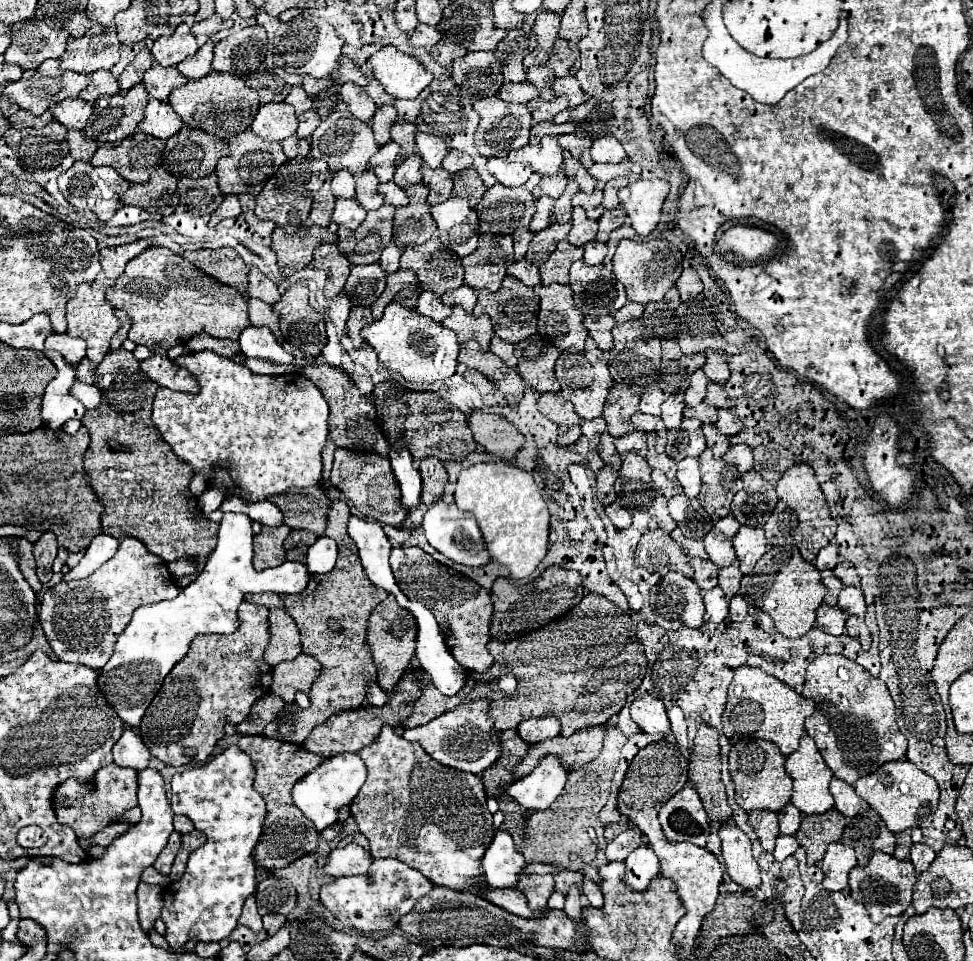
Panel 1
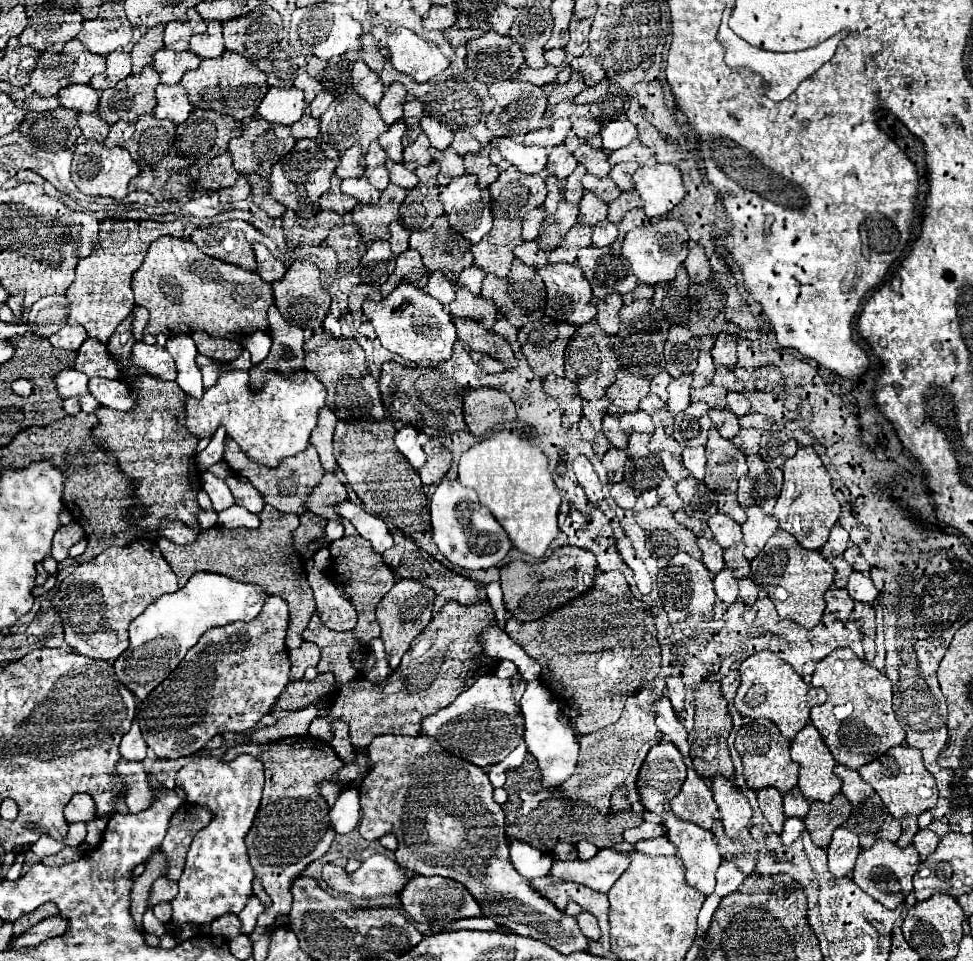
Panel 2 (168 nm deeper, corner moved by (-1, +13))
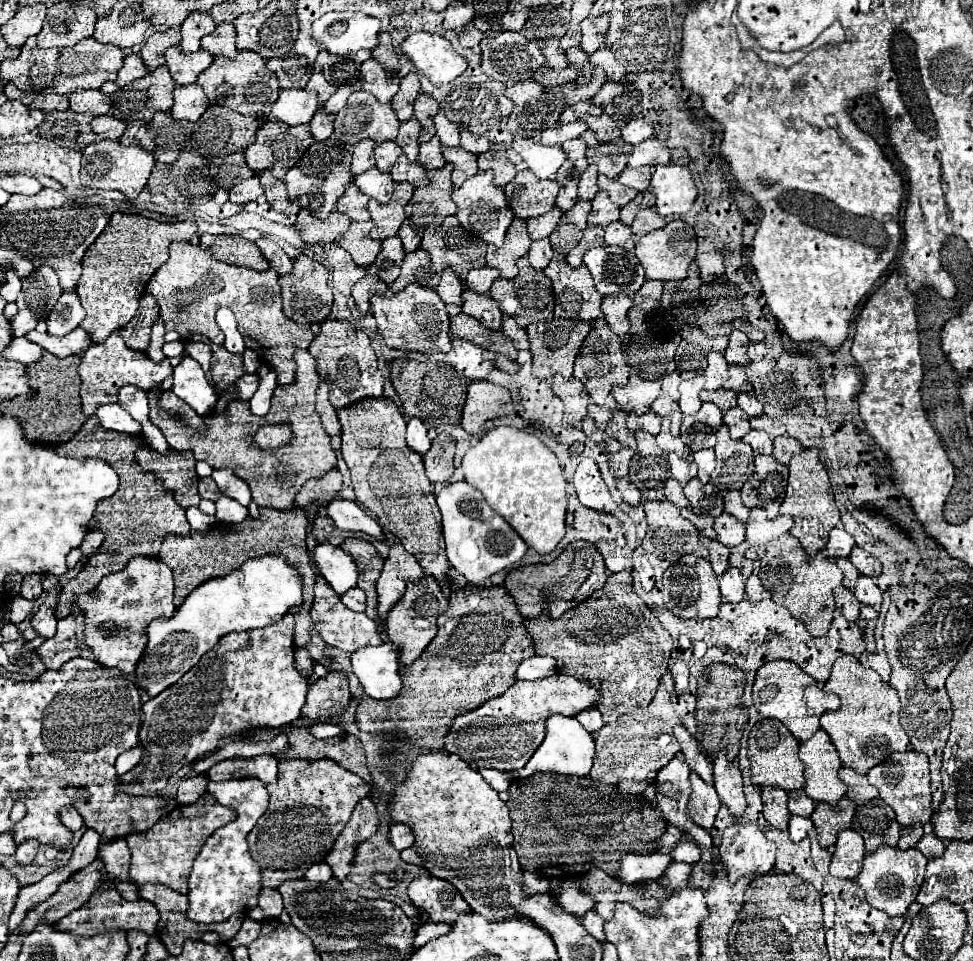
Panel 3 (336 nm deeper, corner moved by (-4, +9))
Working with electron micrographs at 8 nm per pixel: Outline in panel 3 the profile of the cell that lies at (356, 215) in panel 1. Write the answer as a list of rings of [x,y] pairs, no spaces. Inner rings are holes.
[[[376,167],[368,169],[362,175],[356,175],[354,177],[354,183],[356,183],[356,187],[364,195],[368,195],[370,199],[376,199],[378,203],[388,203],[392,191],[394,191],[392,177],[386,175],[386,173],[380,173]]]

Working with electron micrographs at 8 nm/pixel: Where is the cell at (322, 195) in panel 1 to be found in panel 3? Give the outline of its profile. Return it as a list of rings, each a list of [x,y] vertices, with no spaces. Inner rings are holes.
[[[348,183],[344,195],[338,199],[338,209],[336,211],[348,215],[352,221],[368,221],[370,219],[370,213],[366,209],[368,201],[370,199],[364,193],[360,193],[354,183]]]

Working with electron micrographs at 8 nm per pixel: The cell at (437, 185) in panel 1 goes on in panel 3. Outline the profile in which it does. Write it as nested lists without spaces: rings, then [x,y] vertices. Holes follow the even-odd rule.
[[[454,147],[454,149],[444,149],[442,155],[444,155],[446,163],[454,165],[454,171],[452,171],[452,185],[454,187],[460,187],[470,175],[478,173],[476,155],[472,155],[472,153],[468,153],[460,147]]]

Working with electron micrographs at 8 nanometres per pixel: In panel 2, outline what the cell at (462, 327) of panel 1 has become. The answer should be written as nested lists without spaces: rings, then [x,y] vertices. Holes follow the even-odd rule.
[[[461,287],[457,291],[457,299],[449,305],[453,317],[471,317],[475,321],[481,321],[483,327],[495,325],[499,311],[491,299],[483,299],[479,295],[473,295],[467,287]]]

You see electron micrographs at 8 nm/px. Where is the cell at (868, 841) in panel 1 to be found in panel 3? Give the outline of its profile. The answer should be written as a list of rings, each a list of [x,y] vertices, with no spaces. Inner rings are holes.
[[[880,797],[870,799],[868,803],[856,807],[852,829],[864,837],[864,845],[868,853],[874,853],[878,845],[898,845],[900,823],[892,807],[888,807]]]

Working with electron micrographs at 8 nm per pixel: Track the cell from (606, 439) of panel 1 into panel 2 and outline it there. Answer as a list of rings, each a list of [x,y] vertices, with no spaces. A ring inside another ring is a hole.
[[[605,415],[605,419],[603,419],[603,433],[611,441],[613,447],[627,449],[627,433],[621,431],[619,419],[615,415]]]

